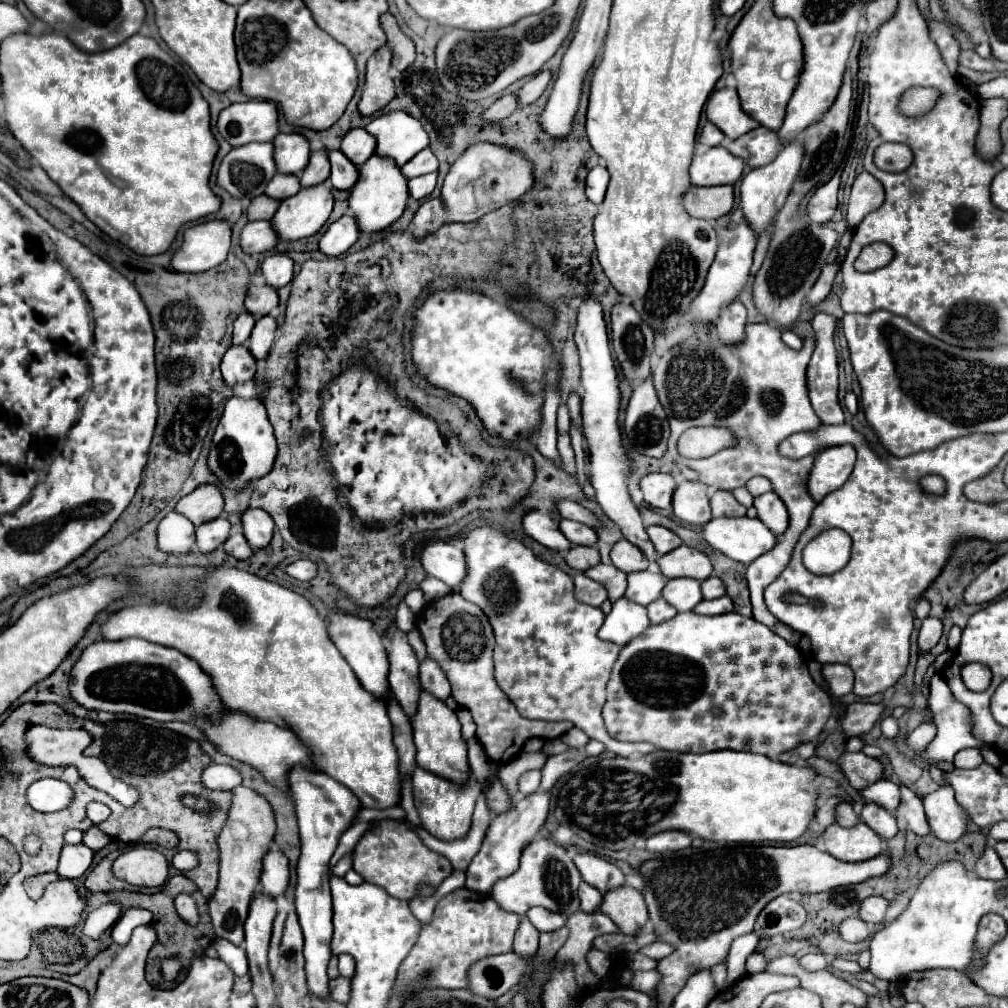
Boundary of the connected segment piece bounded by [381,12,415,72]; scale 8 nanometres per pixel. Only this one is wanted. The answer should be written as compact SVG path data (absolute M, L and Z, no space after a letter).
M385 12L385 14L381 16L381 26L383 26L385 34L387 34L387 46L389 46L391 52L393 52L393 62L391 62L391 64L393 64L393 68L395 68L397 72L403 72L403 68L411 66L411 62L415 60L415 44L413 44L411 38L407 38L407 36L399 30L393 14Z

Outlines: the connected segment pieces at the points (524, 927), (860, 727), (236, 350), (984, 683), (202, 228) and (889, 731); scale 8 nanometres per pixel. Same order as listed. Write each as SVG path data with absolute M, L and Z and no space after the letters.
M523 920L513 942L513 952L525 960L531 960L533 954L537 954L539 946L539 932L533 928L529 920Z
M853 702L851 706L847 706L845 718L841 720L847 738L869 732L873 728L873 724L881 718L881 712L883 712L883 706L877 706L877 704Z
M231 346L221 360L221 374L227 386L235 386L237 382L247 382L255 376L255 360L249 356L245 346Z
M969 664L963 668L963 680L969 690L985 690L991 682L991 672L983 664Z
M205 222L185 230L183 246L173 254L171 268L177 272L205 272L227 258L231 226L227 222Z
M885 717L880 721L880 727L882 734L889 738L895 738L899 733L899 727L897 724L897 720L893 717Z

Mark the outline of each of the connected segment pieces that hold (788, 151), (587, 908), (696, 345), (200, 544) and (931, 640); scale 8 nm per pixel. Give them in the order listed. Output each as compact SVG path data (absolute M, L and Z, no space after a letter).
M795 138L779 152L779 156L771 164L761 166L761 168L753 168L743 178L743 182L741 182L741 208L743 208L743 216L755 228L755 232L761 234L769 226L769 222L777 216L781 206L785 204L785 198L791 192L791 186L801 170L803 156L805 156L805 144L801 138Z
M583 882L579 886L579 898L581 898L581 910L583 912L595 912L599 908L599 904L601 904L603 894L599 890L595 890L593 886Z
M765 322L747 324L745 338L739 344L711 346L709 342L699 338L685 340L679 346L667 350L661 356L657 368L653 370L653 386L671 424L669 454L675 460L679 458L675 444L683 430L691 426L729 428L737 440L735 446L723 448L703 460L683 460L683 464L687 468L693 468L703 484L717 490L735 490L745 486L745 482L753 476L765 476L771 480L773 490L779 494L779 498L783 498L789 510L789 528L777 536L777 544L771 552L759 556L755 562L749 564L745 578L751 592L753 618L757 622L763 622L771 630L777 628L775 632L793 646L799 644L801 634L793 628L787 628L787 624L767 612L767 606L763 604L763 588L771 584L789 564L791 552L801 532L809 526L811 514L817 506L817 502L807 490L807 476L813 468L817 454L801 460L787 460L777 452L779 440L795 432L817 430L821 424L821 420L811 408L805 384L805 370L813 348L815 340L811 338L803 340L801 350L793 350L781 342L781 332L777 332L777 328Z
M215 518L209 524L201 524L197 528L197 550L201 552L213 552L225 544L229 538L229 520L227 518Z
M929 616L923 620L923 626L919 630L919 648L929 650L931 646L935 646L939 642L943 634L943 622L935 616Z

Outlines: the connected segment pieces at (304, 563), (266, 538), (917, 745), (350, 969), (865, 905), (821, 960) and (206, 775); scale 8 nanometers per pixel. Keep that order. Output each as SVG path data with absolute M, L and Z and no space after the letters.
M295 560L293 564L289 564L289 566L285 568L285 572L287 572L289 576L293 576L295 580L305 582L305 580L311 580L311 578L317 574L317 566L315 566L311 560Z
M249 508L243 512L241 520L243 520L243 534L253 550L265 548L271 542L273 532L275 532L275 524L273 524L271 516L267 516L267 512Z
M931 724L917 726L917 728L907 736L907 746L911 748L913 754L917 754L917 752L921 752L921 750L927 748L927 744L935 738L935 734L937 734L937 730L935 730L935 726L931 726Z
M341 954L339 956L339 972L341 972L341 976L347 976L347 978L353 976L353 972L355 972L353 956L349 956L349 954Z
M869 896L861 902L859 906L859 918L863 922L871 922L871 924L877 924L877 922L883 922L885 918L885 910L887 910L887 900L881 898L881 896Z
M809 952L803 958L799 958L799 964L809 972L817 972L817 970L823 970L827 966L827 960L825 960L825 954Z
M209 764L201 772L201 782L209 790L231 790L241 784L241 776L237 770L225 764Z

